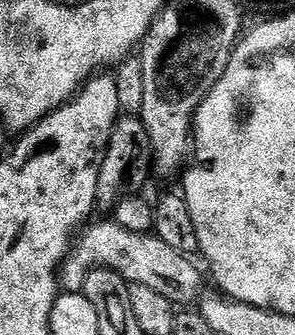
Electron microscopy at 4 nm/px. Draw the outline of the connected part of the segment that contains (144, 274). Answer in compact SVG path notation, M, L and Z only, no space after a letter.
M115 220L93 222L77 235L60 267L60 286L63 291L81 291L85 278L93 270L108 269L118 273L130 286L152 288L152 292L160 292L160 296L172 303L199 301L203 293L202 274L193 266L194 262L189 257L164 244L154 232L134 233L122 228Z

